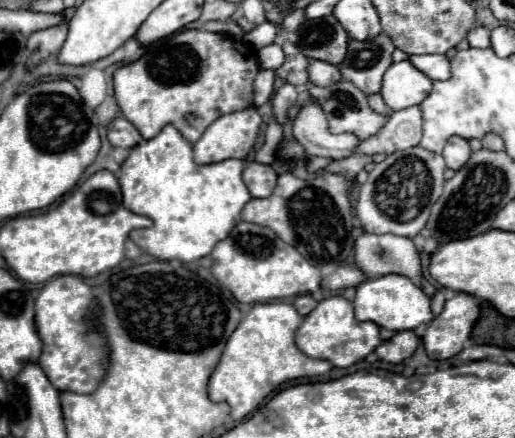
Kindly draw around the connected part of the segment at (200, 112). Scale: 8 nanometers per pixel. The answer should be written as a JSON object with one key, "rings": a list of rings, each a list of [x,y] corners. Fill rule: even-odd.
{"rings":[[[182,29],[172,37],[164,39],[164,43],[154,45],[152,51],[144,53],[140,59],[120,65],[114,71],[114,91],[116,103],[122,115],[140,131],[144,139],[152,139],[164,125],[174,125],[190,143],[196,143],[204,129],[218,119],[220,115],[242,109],[250,103],[248,95],[252,91],[254,75],[258,73],[258,61],[252,55],[252,49],[242,39],[232,39],[228,35],[210,33],[202,29]]]}

